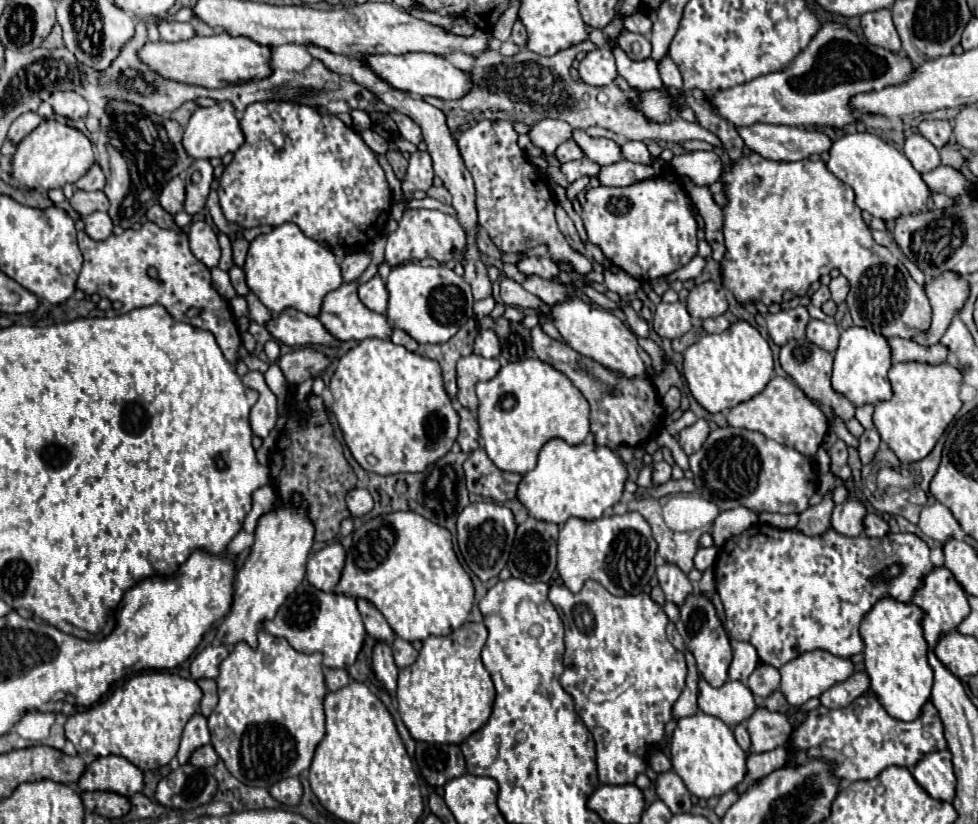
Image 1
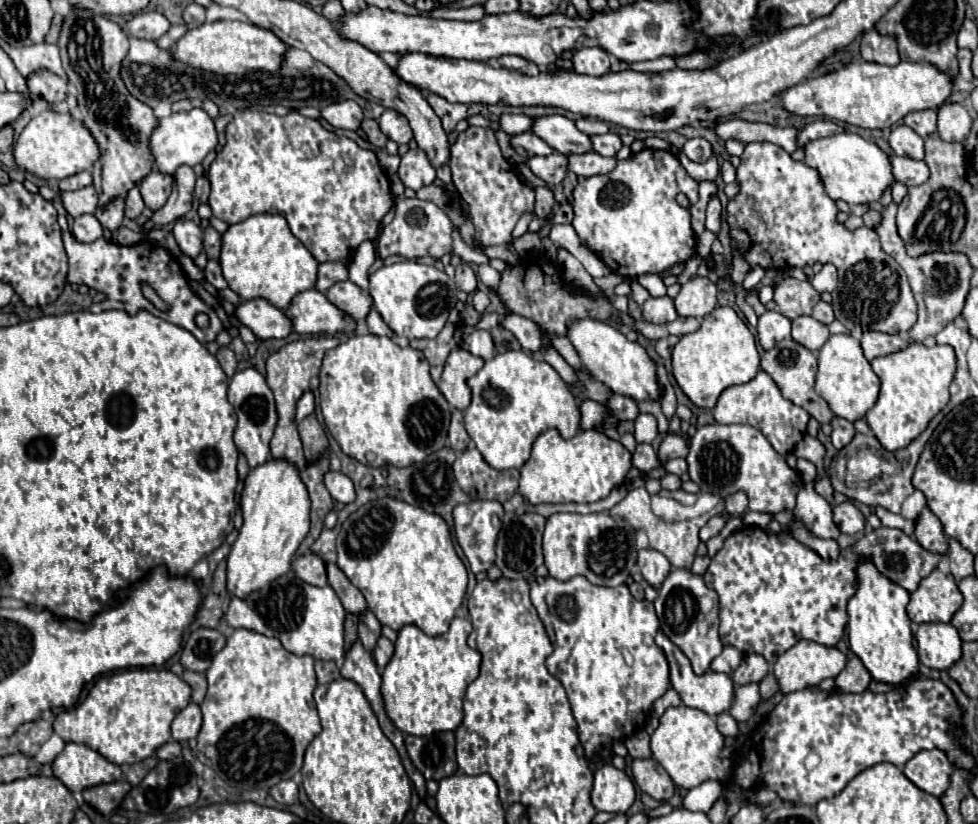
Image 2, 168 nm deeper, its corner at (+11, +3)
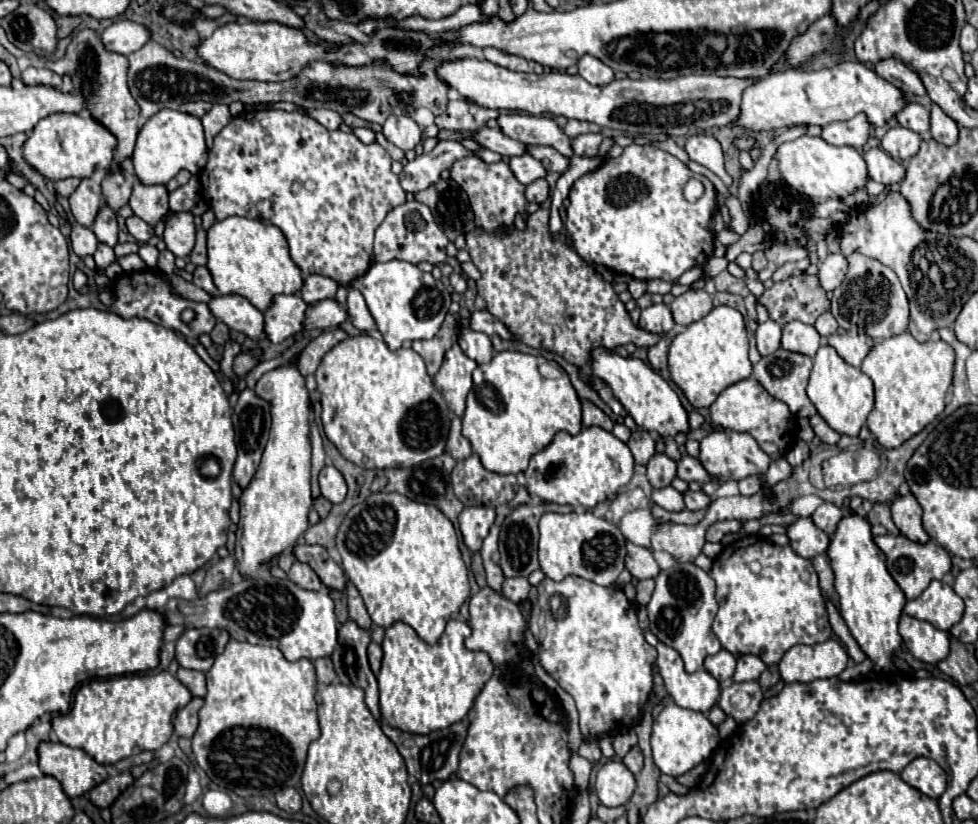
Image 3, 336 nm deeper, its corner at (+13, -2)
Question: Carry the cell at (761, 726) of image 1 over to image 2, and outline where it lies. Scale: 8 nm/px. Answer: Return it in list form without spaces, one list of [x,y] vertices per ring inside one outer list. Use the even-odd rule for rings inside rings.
[[[753,683],[753,685],[735,685],[735,697],[733,697],[733,703],[731,703],[731,709],[729,713],[737,719],[737,721],[747,721],[757,705],[759,705],[759,685]]]

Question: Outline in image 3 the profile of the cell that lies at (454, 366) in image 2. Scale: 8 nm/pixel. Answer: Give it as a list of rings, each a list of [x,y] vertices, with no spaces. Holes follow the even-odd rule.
[[[453,344],[445,352],[445,360],[437,376],[433,378],[435,388],[443,394],[447,406],[461,418],[465,412],[465,398],[471,390],[471,374],[477,368],[477,362],[467,358],[463,350]]]

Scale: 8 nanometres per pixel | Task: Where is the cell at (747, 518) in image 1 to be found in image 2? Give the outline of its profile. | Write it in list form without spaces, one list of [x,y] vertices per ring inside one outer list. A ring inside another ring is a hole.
[[[733,493],[727,497],[725,505],[727,505],[727,513],[735,513],[735,515],[743,515],[747,509],[749,499],[745,497],[745,493]]]

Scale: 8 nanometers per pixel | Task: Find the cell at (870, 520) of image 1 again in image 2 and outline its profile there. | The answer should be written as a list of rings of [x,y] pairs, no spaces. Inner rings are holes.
[[[851,501],[833,505],[833,521],[841,533],[855,535],[855,533],[863,531],[863,515]]]

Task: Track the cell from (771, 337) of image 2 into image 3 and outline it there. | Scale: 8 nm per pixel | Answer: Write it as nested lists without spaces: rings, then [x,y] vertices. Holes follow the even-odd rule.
[[[773,320],[759,324],[755,330],[755,340],[757,340],[757,350],[761,356],[773,354],[781,346],[781,326]]]

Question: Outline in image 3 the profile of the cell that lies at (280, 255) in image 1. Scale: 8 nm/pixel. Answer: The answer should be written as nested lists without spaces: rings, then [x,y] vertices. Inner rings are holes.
[[[229,216],[215,222],[207,230],[207,268],[213,282],[221,294],[239,294],[247,298],[255,308],[265,312],[277,294],[297,294],[303,286],[303,276],[299,266],[289,254],[289,244],[283,232],[261,220]]]

